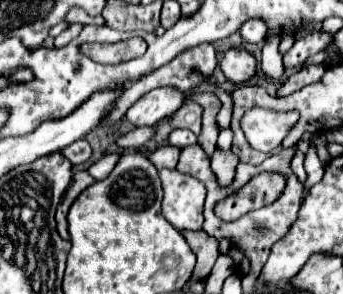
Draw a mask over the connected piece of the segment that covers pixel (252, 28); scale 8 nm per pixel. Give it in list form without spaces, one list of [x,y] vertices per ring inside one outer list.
[[[247,20],[241,30],[239,30],[241,38],[249,44],[259,44],[265,36],[265,24],[261,24],[261,20]]]

